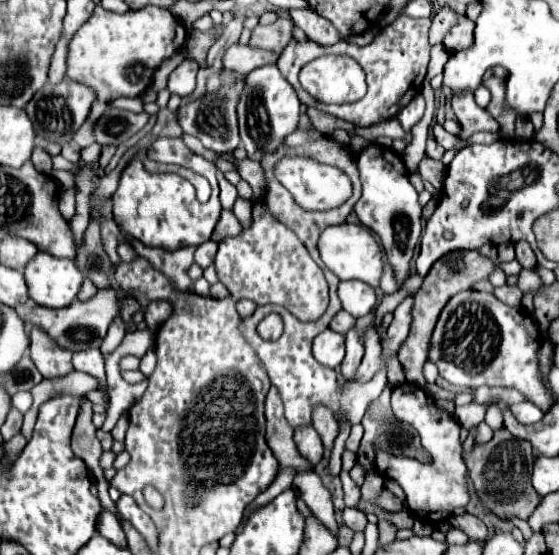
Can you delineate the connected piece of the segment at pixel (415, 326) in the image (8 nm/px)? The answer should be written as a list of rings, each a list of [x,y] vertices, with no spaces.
[[[456,250],[452,254],[446,254],[444,258],[440,258],[440,262],[436,262],[436,266],[432,266],[432,270],[426,274],[423,280],[422,288],[414,294],[410,332],[408,332],[408,338],[398,348],[398,360],[404,366],[404,370],[408,372],[408,382],[418,384],[420,388],[426,386],[426,380],[424,380],[424,374],[422,374],[422,366],[428,360],[430,336],[432,336],[434,324],[436,324],[444,304],[454,294],[458,294],[462,290],[470,290],[476,280],[488,278],[492,270],[494,270],[494,264],[488,258],[480,256],[476,250],[468,250],[468,252],[466,250]]]

